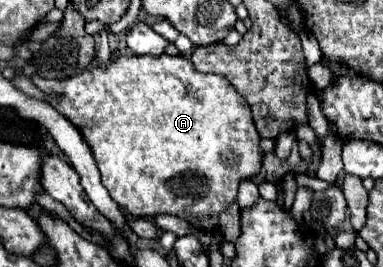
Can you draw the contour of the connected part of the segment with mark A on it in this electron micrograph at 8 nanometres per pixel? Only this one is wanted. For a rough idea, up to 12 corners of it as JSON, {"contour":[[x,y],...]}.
{"contour":[[183,56],[31,76],[133,216],[215,232],[251,108]]}

